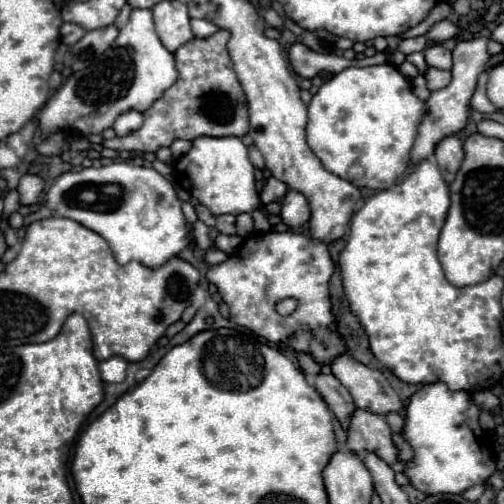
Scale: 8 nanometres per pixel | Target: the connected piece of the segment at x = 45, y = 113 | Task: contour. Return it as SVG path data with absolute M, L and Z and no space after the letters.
M133 8L127 24L119 30L117 40L105 52L105 64L71 74L65 84L49 98L39 114L41 138L49 140L57 132L71 132L75 128L77 134L101 134L111 128L115 118L127 110L145 112L155 98L163 96L163 90L171 86L177 78L173 54L161 44L151 10Z

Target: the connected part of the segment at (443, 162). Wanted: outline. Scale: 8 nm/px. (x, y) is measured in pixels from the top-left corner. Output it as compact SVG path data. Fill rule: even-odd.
M447 136L439 142L437 150L435 150L435 160L441 168L441 174L445 178L445 182L453 182L455 174L463 162L465 150L463 150L463 142L457 136Z

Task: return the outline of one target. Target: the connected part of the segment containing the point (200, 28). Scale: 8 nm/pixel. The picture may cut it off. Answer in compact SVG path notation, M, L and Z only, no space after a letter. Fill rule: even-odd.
M191 20L191 28L193 28L193 34L197 36L197 38L207 38L207 36L211 36L211 34L215 34L215 30L219 30L213 22L209 22L209 20Z

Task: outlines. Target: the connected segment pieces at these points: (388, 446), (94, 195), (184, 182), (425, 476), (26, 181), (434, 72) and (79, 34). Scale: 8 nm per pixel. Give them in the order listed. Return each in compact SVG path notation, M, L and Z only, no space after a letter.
M355 410L349 426L347 450L355 454L369 450L383 458L387 464L399 462L399 448L393 444L393 434L385 416L371 414L367 410Z
M113 162L101 168L83 168L77 174L67 172L45 190L43 198L45 206L57 216L71 218L103 236L119 264L137 260L155 268L189 244L175 188L151 166Z
M199 136L199 138L195 138L191 150L175 162L175 170L181 174L181 176L177 176L181 188L185 188L193 198L197 198L199 204L207 206L211 210L211 214L215 214L215 216L219 216L219 214L237 216L237 214L253 212L255 208L259 208L261 200L259 200L257 190L255 190L255 168L249 162L247 146L237 136L223 136L223 138Z
M443 382L427 384L413 394L405 408L405 440L413 446L415 458L405 474L411 484L425 494L461 494L467 488L483 484L495 472L495 456L487 440L479 440L479 408L467 392L451 392Z
M25 174L21 178L17 190L21 192L21 204L31 206L31 204L37 202L39 194L43 192L43 180L39 176L35 176L35 174Z
M427 68L425 72L427 78L427 88L433 90L441 90L451 82L451 72L449 70L437 70L437 68Z
M63 22L63 26L61 26L61 42L67 46L75 44L79 38L83 38L83 34L85 34L85 30L79 24Z

